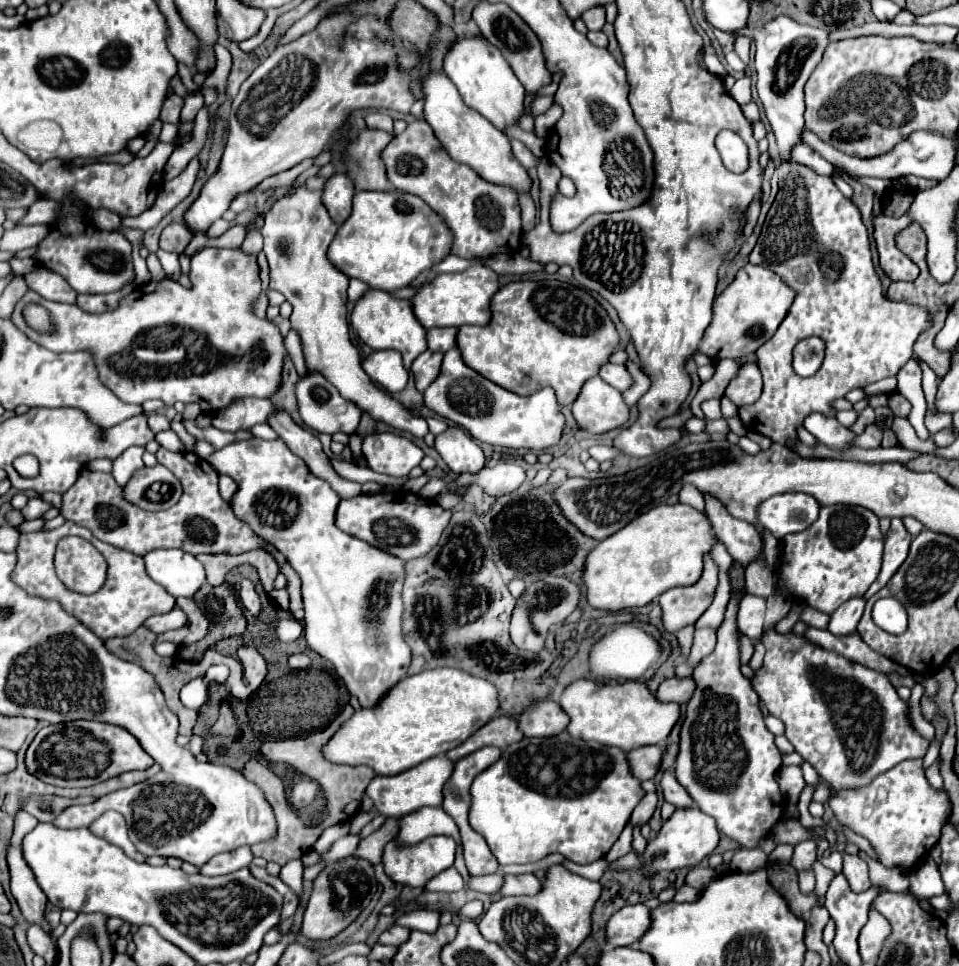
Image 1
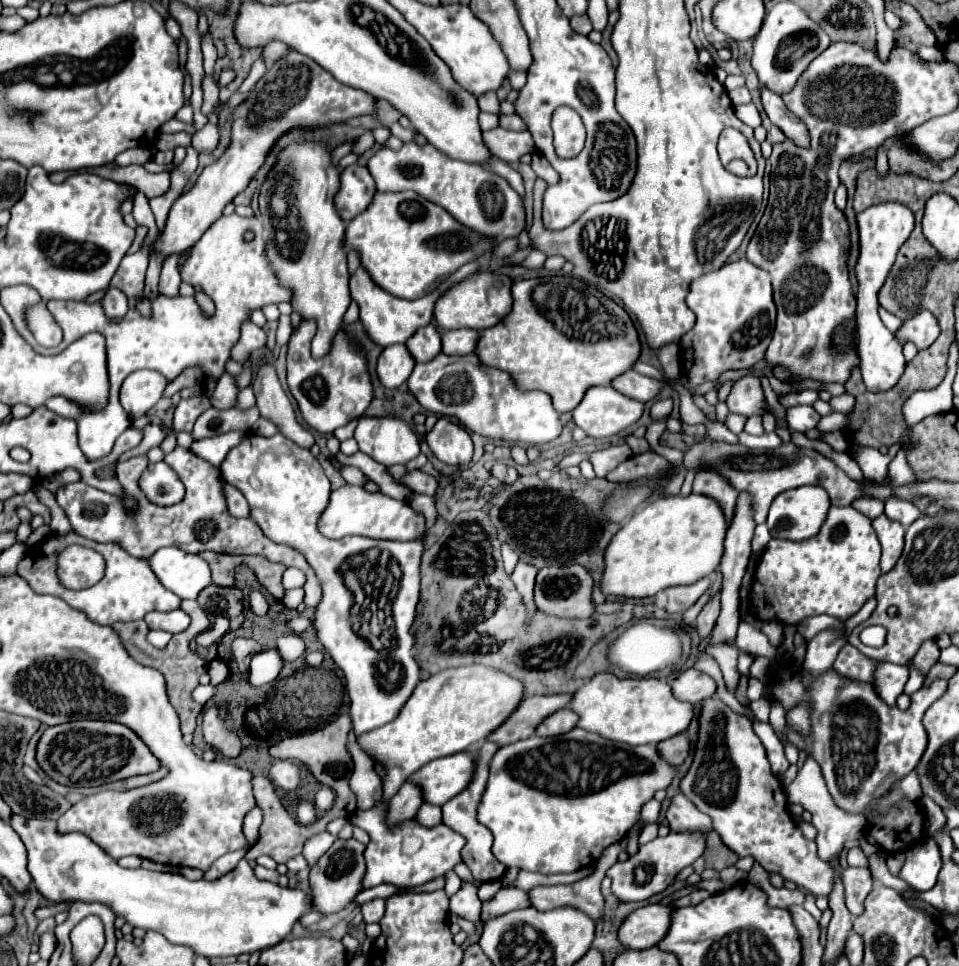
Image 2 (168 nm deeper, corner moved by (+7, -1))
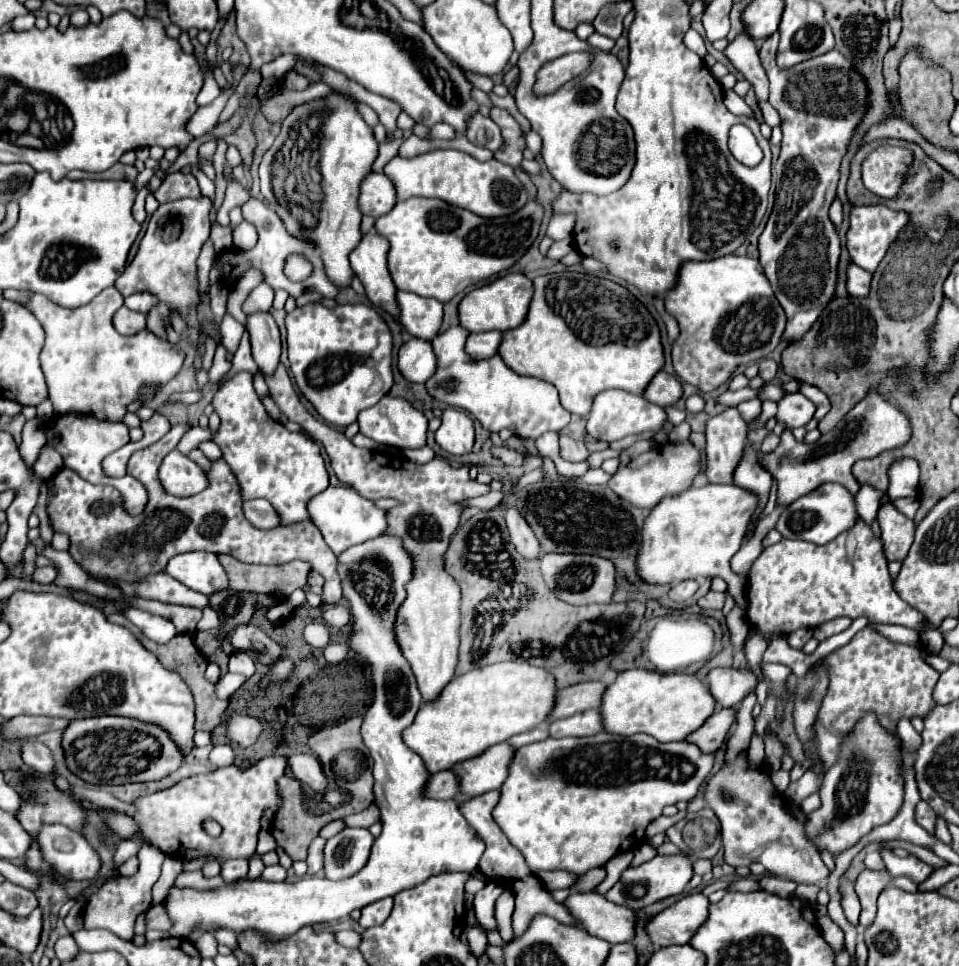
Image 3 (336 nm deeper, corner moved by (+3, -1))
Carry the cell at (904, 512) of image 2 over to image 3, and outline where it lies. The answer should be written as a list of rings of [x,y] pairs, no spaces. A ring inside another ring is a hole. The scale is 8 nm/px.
[[[898,498],[898,500],[894,500],[894,506],[896,506],[896,510],[900,510],[906,518],[914,520],[914,516],[916,516],[916,512],[918,512],[918,508],[920,508],[920,500],[918,500],[918,498]]]

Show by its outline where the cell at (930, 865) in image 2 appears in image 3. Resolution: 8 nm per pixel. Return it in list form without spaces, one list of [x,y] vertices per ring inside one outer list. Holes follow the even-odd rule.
[[[884,848],[884,850],[882,850],[882,860],[884,860],[886,870],[890,872],[892,878],[906,876],[906,878],[910,878],[910,880],[916,882],[916,884],[922,884],[922,882],[928,880],[930,874],[934,872],[932,866],[928,866],[926,862],[922,862],[922,860],[916,858],[914,854],[906,856],[906,858],[898,858],[892,848]]]

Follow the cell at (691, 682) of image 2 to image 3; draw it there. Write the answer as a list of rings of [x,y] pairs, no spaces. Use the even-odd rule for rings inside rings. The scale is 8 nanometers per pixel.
[[[714,668],[706,676],[706,686],[710,694],[716,698],[716,708],[722,710],[732,708],[748,692],[752,692],[756,688],[756,676],[748,668]]]

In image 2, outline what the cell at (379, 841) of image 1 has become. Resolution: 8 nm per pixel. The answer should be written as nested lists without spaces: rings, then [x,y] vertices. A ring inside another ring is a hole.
[[[406,782],[396,796],[392,796],[390,800],[390,808],[388,808],[388,822],[394,824],[394,822],[404,822],[408,818],[414,818],[418,808],[424,804],[424,798],[422,798],[422,790],[412,784],[412,782]]]

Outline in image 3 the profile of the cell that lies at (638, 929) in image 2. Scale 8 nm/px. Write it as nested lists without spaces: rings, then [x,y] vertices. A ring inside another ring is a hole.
[[[700,892],[682,896],[676,904],[664,908],[660,914],[650,918],[644,926],[654,948],[686,944],[688,938],[696,932],[696,926],[704,922],[708,910],[708,898]]]

